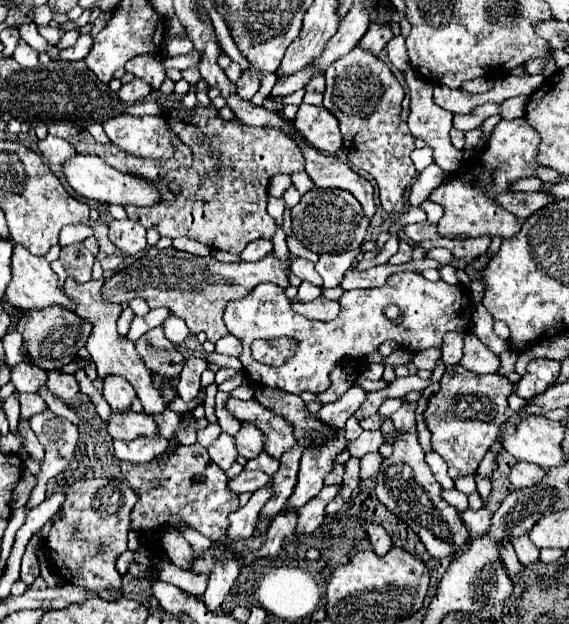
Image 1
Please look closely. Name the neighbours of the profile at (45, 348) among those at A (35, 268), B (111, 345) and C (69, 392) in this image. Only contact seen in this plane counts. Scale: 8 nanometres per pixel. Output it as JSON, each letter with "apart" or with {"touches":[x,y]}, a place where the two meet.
{"A":{"touches":[49,306]},"B":{"touches":[90,322]},"C":{"touches":[54,369]}}

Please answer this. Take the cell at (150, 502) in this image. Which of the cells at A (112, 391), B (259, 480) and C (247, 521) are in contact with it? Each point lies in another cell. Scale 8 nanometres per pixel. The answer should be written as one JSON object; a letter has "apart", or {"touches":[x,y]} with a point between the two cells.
{"A":"apart","B":{"touches":[231,489]},"C":{"touches":[228,522]}}

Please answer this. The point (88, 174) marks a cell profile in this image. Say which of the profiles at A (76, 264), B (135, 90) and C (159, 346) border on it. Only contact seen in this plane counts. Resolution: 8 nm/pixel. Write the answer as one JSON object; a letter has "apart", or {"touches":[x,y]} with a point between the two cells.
{"A":"apart","B":"apart","C":"apart"}

